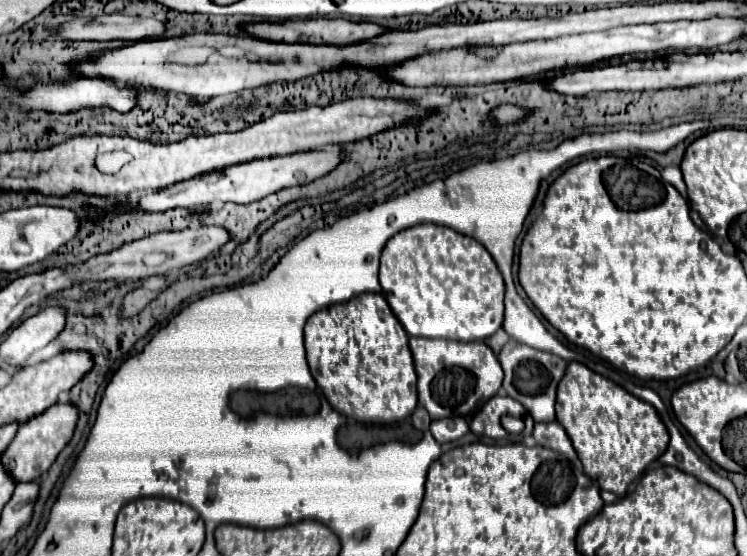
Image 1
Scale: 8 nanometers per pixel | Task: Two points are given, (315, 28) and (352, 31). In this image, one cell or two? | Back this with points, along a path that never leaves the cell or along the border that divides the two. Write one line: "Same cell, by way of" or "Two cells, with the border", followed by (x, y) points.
Same cell, by way of (334, 34)

